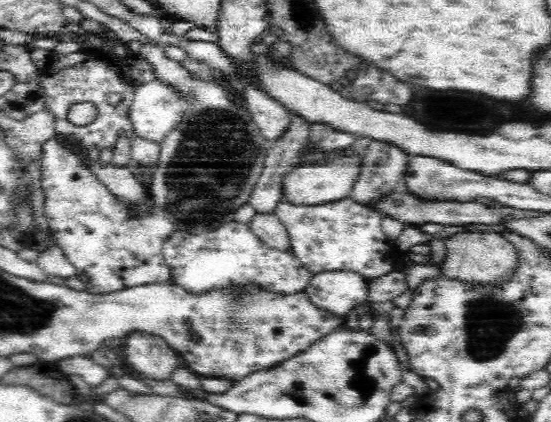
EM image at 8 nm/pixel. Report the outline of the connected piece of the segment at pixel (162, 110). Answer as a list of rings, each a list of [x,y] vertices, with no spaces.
[[[155,79],[153,82],[140,82],[135,87],[128,115],[134,127],[134,133],[138,137],[158,143],[162,142],[166,134],[170,134],[182,122],[182,114],[186,114],[188,108],[190,108],[190,97],[182,96],[182,93],[178,93],[178,89],[172,89],[170,85]]]

